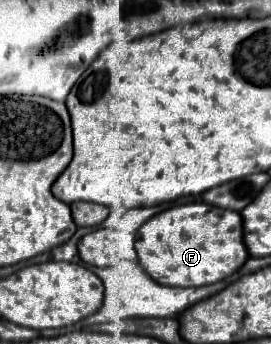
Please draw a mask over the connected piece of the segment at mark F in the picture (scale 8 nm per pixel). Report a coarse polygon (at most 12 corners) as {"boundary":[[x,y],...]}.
{"boundary":[[205,202],[137,230],[143,270],[205,286],[249,258],[243,222]]}

